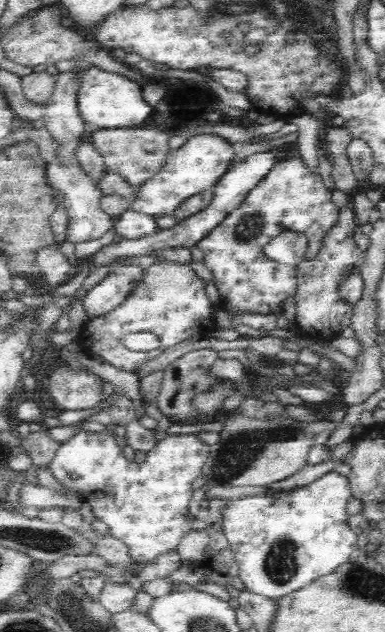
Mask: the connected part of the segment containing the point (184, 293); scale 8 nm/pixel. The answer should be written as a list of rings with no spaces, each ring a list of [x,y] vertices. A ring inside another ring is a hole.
[[[168,260],[155,263],[145,268],[141,281],[129,293],[129,297],[107,315],[89,319],[82,327],[77,343],[83,353],[97,355],[121,371],[135,372],[140,366],[177,345],[184,339],[193,336],[205,337],[216,325],[211,312],[214,308],[205,292],[204,281],[197,277],[188,265],[172,263]],[[149,332],[159,338],[157,349],[150,352],[128,351],[123,339],[129,333]]]

